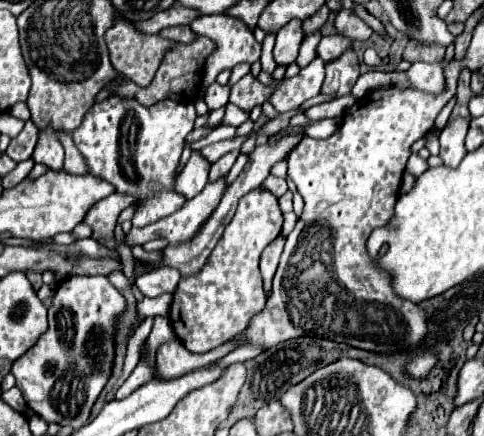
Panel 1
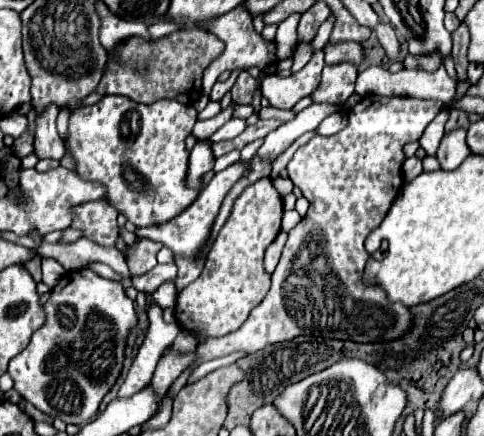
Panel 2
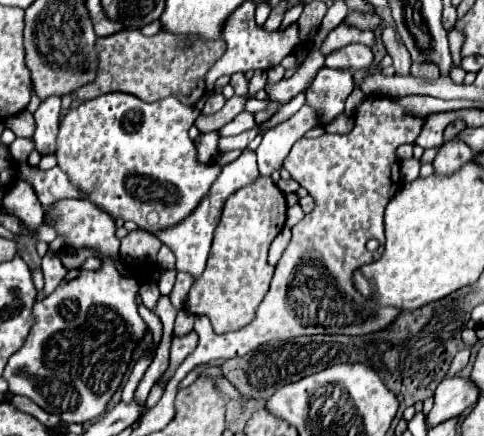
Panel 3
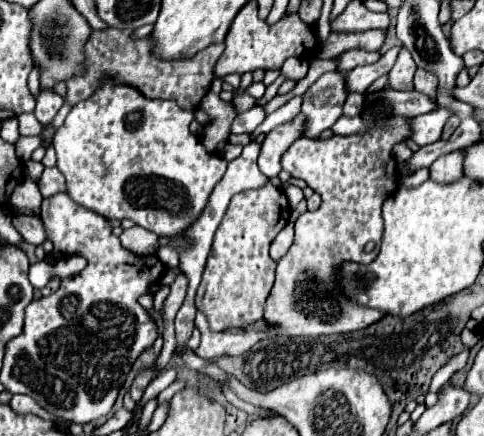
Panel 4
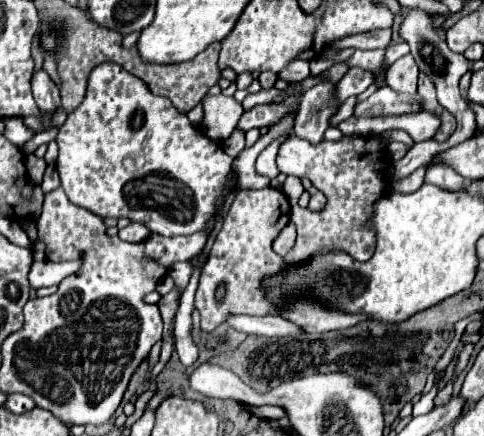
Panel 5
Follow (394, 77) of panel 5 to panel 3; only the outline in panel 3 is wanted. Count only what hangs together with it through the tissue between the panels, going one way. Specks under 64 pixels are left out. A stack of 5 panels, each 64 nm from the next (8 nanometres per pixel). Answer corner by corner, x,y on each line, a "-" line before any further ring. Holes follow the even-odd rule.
392,27
384,28
382,35
382,40
384,40
384,46
388,50
388,54
392,56
394,60
394,68
396,68
396,74
410,74
410,54
408,50
404,48
404,44
398,41
397,34

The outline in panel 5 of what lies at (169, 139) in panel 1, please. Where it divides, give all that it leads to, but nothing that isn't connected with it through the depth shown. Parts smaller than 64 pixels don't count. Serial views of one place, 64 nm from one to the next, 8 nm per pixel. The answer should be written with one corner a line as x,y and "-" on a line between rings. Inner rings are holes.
100,64
92,70
86,98
68,114
56,136
56,144
56,168
72,204
102,218
112,216
140,222
160,236
200,232
216,212
226,174
232,166
232,158
194,128
184,112
176,110
168,98
154,96
142,80
130,76
118,64

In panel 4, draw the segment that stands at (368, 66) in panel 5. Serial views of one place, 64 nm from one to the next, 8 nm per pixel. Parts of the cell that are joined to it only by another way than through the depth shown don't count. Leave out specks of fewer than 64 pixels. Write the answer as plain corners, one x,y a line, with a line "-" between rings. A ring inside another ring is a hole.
352,48
352,50
342,52
340,56
336,56
338,64
344,64
344,66
338,66
342,72
348,72
348,68
350,68
350,66
374,64
378,58
380,58
380,54
378,54
378,52
368,52
368,50
362,50
362,48

